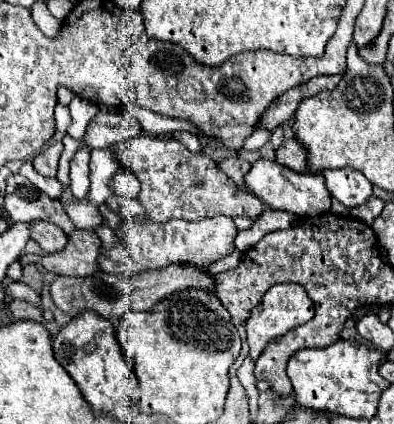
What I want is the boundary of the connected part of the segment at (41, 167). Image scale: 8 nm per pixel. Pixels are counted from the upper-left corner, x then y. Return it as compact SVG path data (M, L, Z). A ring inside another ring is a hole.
M54 143L48 147L48 151L42 151L34 157L34 169L44 177L56 177L58 171L58 159L62 153L62 143Z

